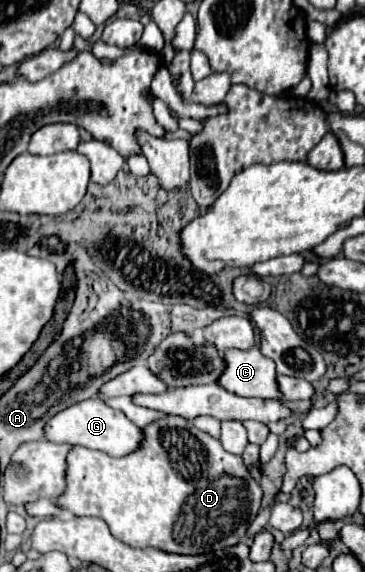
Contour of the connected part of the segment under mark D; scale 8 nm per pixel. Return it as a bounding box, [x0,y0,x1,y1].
[57,416,263,556]

